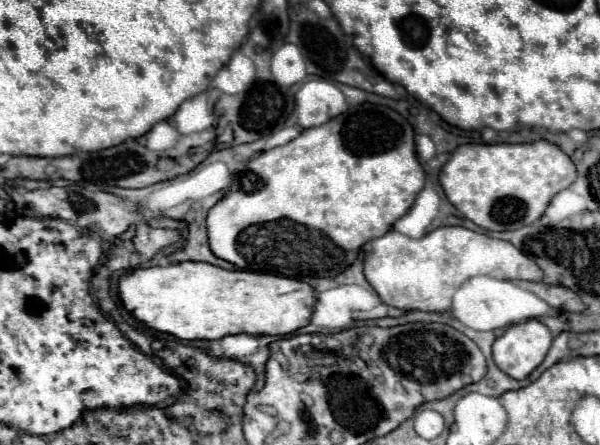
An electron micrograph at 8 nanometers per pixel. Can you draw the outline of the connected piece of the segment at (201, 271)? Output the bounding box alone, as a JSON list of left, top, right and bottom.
[117,260,315,340]

